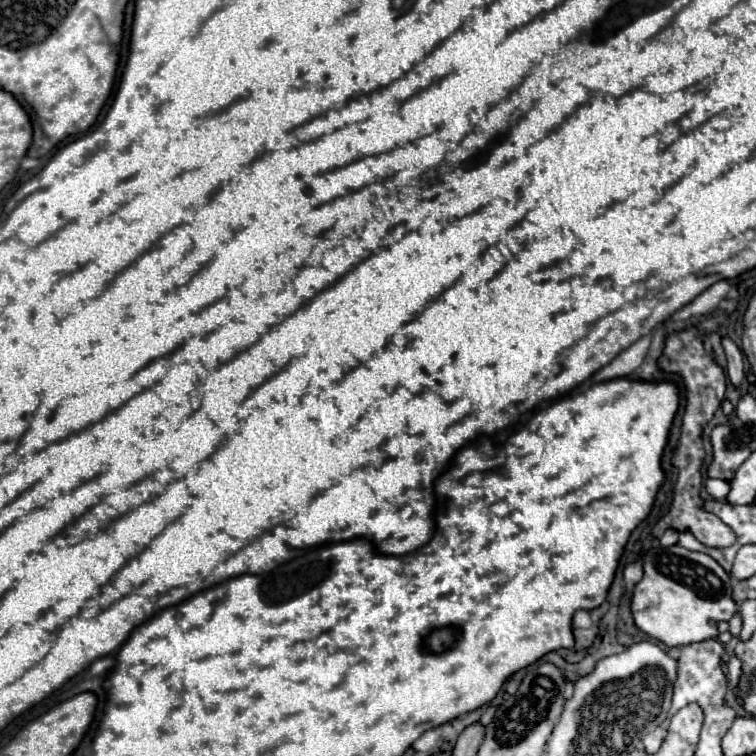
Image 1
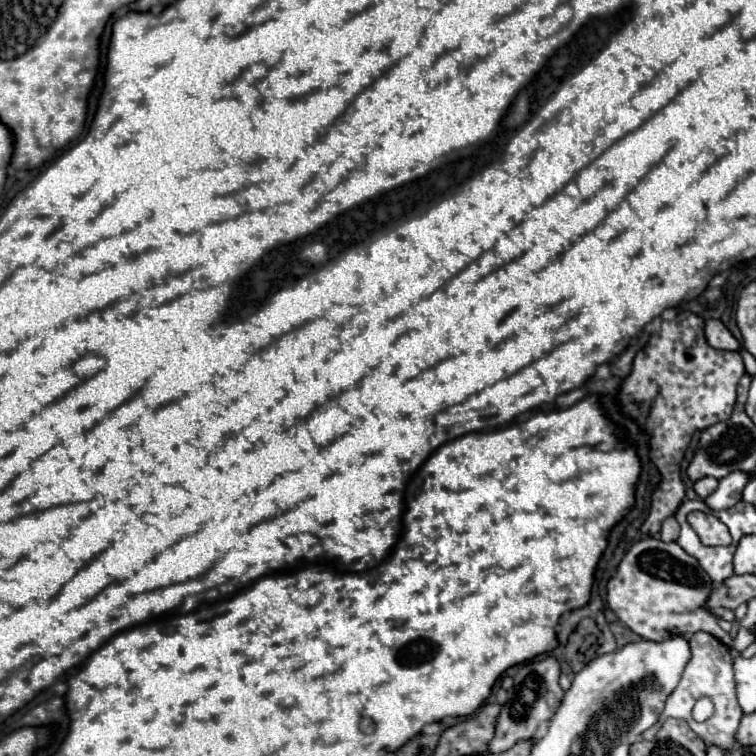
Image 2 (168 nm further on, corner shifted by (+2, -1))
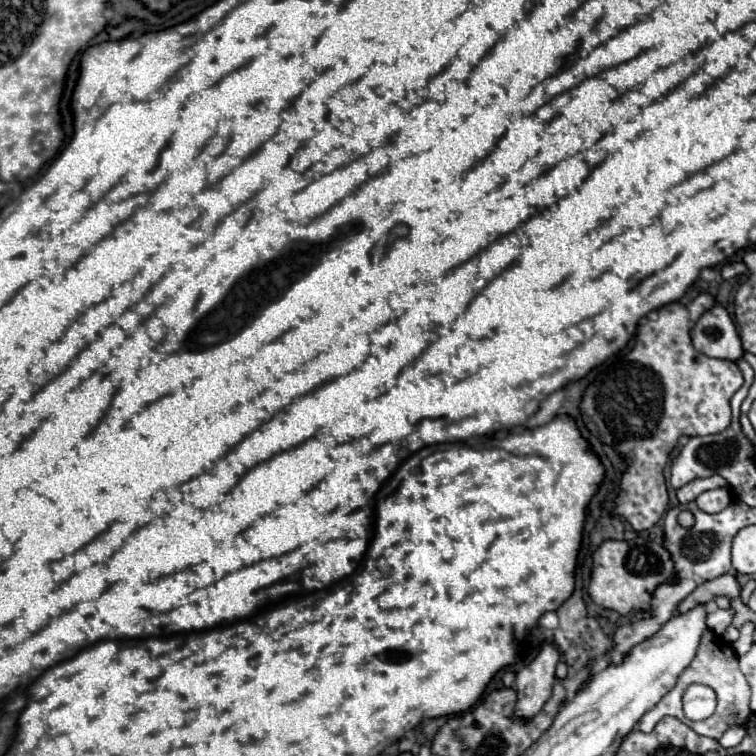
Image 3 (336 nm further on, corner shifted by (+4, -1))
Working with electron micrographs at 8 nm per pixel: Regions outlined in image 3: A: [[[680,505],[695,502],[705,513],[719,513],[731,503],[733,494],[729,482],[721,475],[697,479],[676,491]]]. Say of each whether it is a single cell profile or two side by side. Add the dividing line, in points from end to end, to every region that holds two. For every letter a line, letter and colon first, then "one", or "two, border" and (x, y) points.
A: two, border (729, 488), (721, 486), (705, 490), (695, 501)

